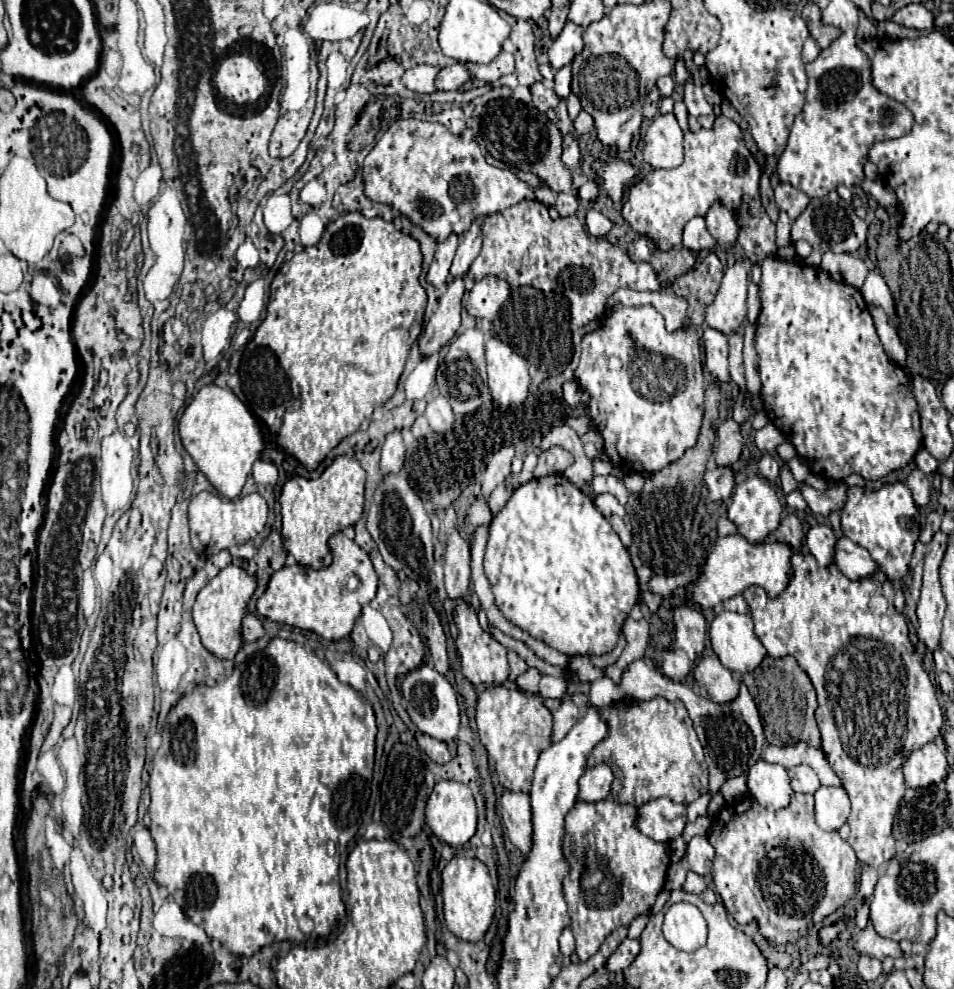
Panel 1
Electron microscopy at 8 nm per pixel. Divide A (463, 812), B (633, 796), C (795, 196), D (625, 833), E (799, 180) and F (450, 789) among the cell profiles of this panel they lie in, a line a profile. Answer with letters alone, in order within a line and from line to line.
A F
B
C
D
E

